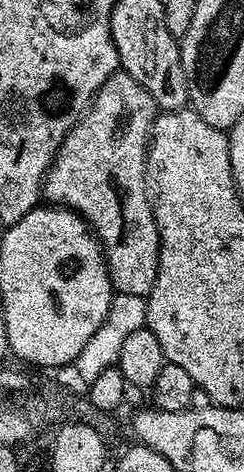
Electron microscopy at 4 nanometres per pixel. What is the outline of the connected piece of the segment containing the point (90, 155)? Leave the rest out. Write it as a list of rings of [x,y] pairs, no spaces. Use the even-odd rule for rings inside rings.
[[[117,72],[111,74],[106,80],[106,84],[102,84],[102,88],[92,99],[88,105],[88,111],[74,124],[74,128],[70,128],[70,132],[62,140],[62,144],[58,148],[58,152],[54,156],[52,166],[48,169],[48,175],[44,178],[43,197],[49,203],[55,204],[60,208],[67,208],[76,211],[85,222],[88,223],[91,231],[96,236],[96,241],[104,250],[104,259],[108,261],[108,275],[112,281],[112,289],[117,294],[129,294],[130,296],[142,296],[147,299],[148,294],[154,288],[154,280],[158,276],[158,256],[160,255],[160,233],[158,232],[158,224],[152,215],[152,204],[148,193],[148,183],[146,181],[146,163],[148,160],[148,140],[152,132],[152,125],[156,123],[156,115],[158,107],[155,100],[150,96],[150,92],[146,92],[146,88],[142,84],[138,84],[138,80],[134,80],[134,76]]]

